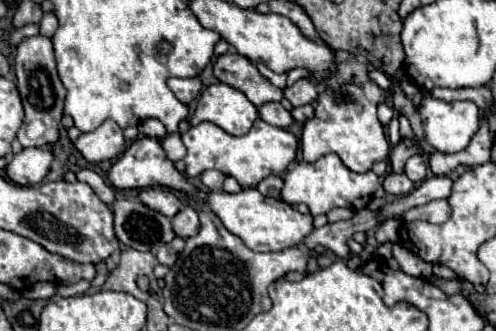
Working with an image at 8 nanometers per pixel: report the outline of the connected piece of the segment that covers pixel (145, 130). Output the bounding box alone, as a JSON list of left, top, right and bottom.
[139,120,167,140]

